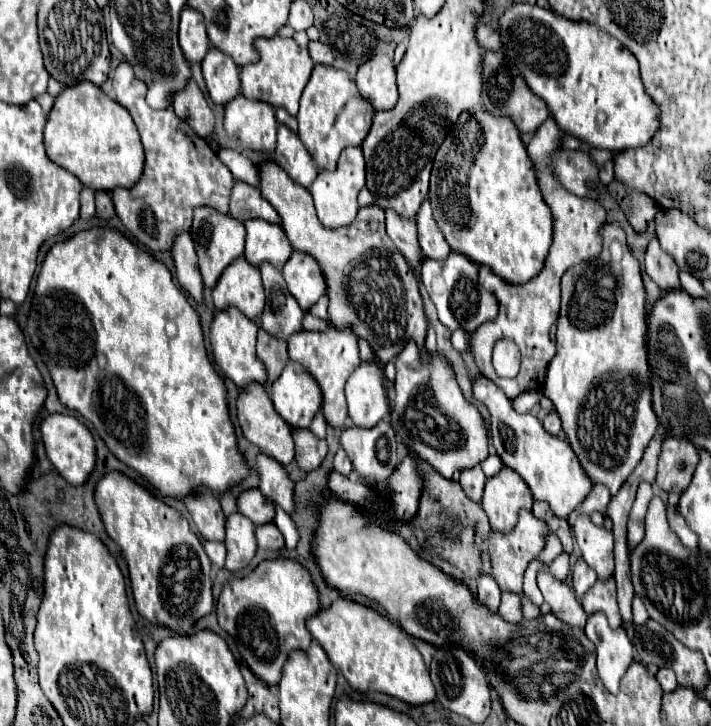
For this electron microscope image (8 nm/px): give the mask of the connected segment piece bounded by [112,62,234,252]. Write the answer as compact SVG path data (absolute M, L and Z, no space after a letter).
M122 62L114 70L114 90L116 100L130 112L134 118L142 144L144 144L144 172L132 188L112 190L112 200L116 214L132 236L142 242L152 252L170 252L172 242L178 234L190 232L192 210L198 206L216 208L222 214L228 214L228 198L234 184L230 170L218 160L216 152L204 144L204 150L198 150L184 120L174 114L172 104L164 110L152 110L146 104L148 86L136 78L132 66Z

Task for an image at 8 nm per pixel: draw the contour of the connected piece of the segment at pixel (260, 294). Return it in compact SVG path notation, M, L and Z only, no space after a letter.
M244 256L238 258L220 276L218 284L214 286L212 298L218 310L232 304L248 318L256 320L260 316L260 310L264 308L264 290L258 268L254 268Z

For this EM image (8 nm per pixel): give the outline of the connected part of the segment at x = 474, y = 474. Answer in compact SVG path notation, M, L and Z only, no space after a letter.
M476 464L474 468L468 468L460 474L460 484L466 492L466 496L474 502L482 500L482 492L484 492L484 484L486 484L486 476L480 468L480 464Z

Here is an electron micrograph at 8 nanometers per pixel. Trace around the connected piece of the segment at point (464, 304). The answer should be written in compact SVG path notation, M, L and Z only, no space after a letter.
M450 252L446 260L424 258L422 284L438 310L438 318L444 322L446 320L466 322L466 332L474 332L478 326L496 318L498 314L500 304L496 302L496 296L492 296L478 284L478 264L458 252Z

